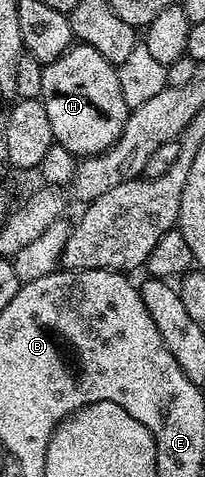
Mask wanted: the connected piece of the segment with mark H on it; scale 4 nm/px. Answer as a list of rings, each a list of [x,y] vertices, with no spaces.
[[[79,43],[70,46],[63,55],[55,58],[55,62],[44,65],[43,90],[39,99],[47,110],[47,118],[51,121],[51,134],[54,141],[78,158],[107,151],[119,138],[131,111],[123,98],[115,65],[107,62],[107,58],[99,54],[99,50],[91,50],[91,46]]]

